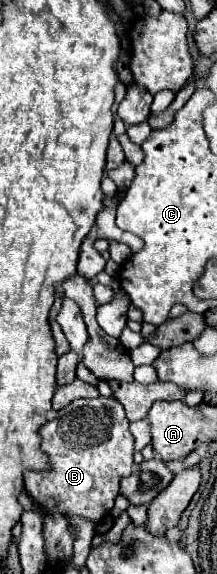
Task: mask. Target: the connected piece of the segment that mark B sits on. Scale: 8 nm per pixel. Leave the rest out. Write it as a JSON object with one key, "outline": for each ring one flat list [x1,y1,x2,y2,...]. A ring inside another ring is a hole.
{"outline":[[97,397,97,399,79,399,63,407,55,419,41,427,43,451,51,457,53,469,49,473,27,473,25,491,33,501,51,517,81,517,91,523,101,523,113,509,115,497,119,495,121,477,131,475,135,441,129,433,129,421,125,419,125,409,115,397]]}

